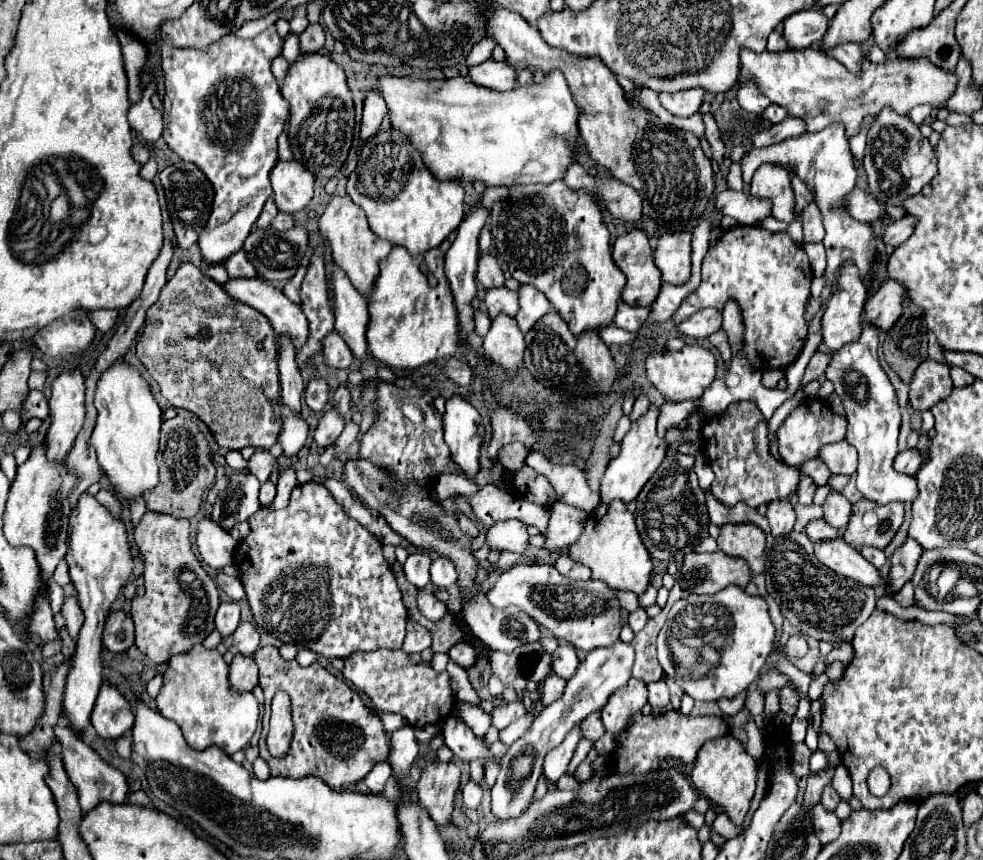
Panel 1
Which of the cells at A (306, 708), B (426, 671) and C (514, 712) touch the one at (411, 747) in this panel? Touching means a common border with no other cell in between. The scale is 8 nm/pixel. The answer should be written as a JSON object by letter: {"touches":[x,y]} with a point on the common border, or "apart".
{"A":{"touches":[388,747]},"B":{"touches":[410,725]},"C":"apart"}

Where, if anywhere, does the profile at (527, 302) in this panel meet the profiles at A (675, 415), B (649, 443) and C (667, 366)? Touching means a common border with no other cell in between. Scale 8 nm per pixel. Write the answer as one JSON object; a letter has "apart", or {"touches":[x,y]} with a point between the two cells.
{"A":"apart","B":"apart","C":"apart"}

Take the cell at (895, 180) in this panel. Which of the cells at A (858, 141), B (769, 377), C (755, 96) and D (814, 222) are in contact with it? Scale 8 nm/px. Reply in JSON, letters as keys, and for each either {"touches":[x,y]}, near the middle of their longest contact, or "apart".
{"A":{"touches":[865,145]},"B":"apart","C":"apart","D":"apart"}

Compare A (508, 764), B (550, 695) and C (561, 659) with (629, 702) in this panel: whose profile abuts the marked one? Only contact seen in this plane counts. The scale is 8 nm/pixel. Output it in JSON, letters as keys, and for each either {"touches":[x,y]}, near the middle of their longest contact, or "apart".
{"A":{"touches":[613,692]},"B":"apart","C":"apart"}

